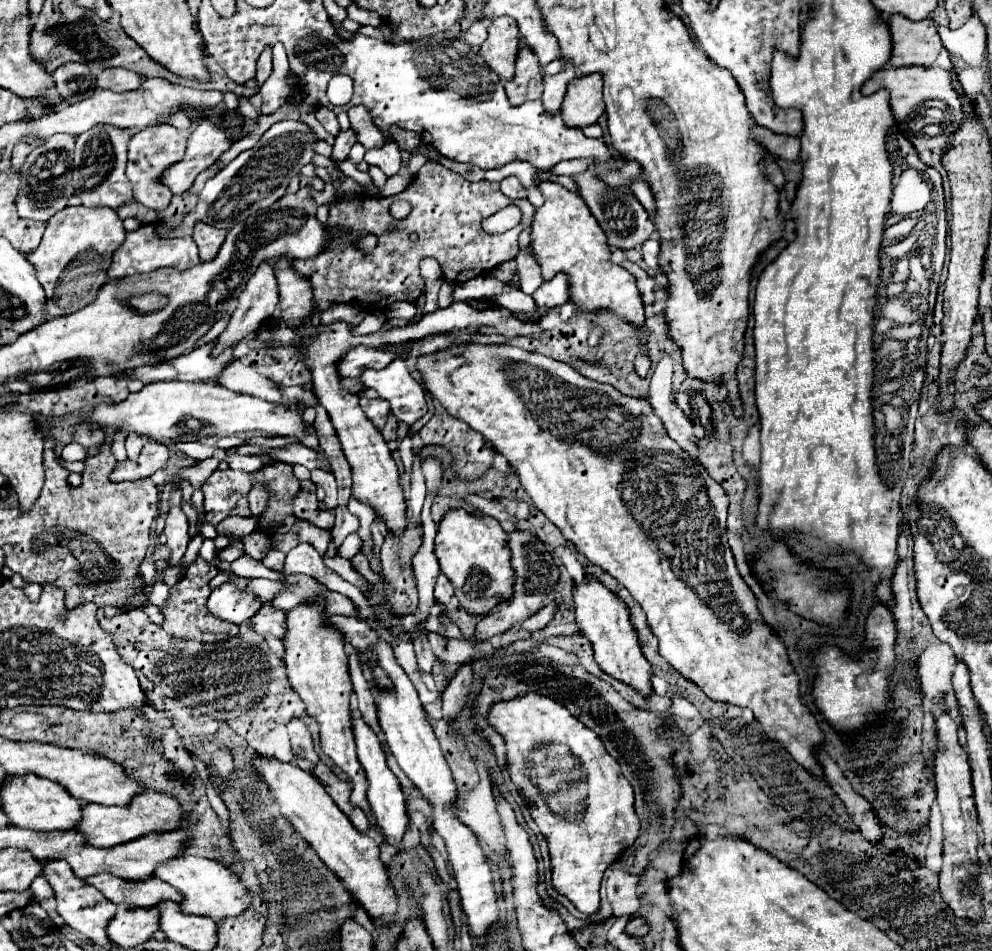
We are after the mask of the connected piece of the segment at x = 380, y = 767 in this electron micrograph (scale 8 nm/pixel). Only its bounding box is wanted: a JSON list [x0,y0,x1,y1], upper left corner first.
[350,698,408,848]

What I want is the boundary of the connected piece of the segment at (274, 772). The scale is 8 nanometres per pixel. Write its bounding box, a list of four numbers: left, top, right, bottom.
[252,756,398,920]

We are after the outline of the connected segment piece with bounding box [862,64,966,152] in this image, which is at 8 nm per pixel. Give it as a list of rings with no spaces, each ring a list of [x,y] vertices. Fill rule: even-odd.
[[[887,64],[862,86],[862,92],[872,94],[880,88],[888,88],[898,126],[902,134],[906,134],[906,138],[914,144],[914,148],[918,152],[924,152],[924,150],[944,152],[948,148],[948,140],[960,128],[966,116],[962,110],[960,94],[950,84],[950,72],[952,70],[946,70],[940,66],[932,66],[932,68],[894,67]]]

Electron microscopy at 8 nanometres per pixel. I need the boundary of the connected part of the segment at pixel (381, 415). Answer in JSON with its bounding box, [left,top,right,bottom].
[360,398,390,430]

